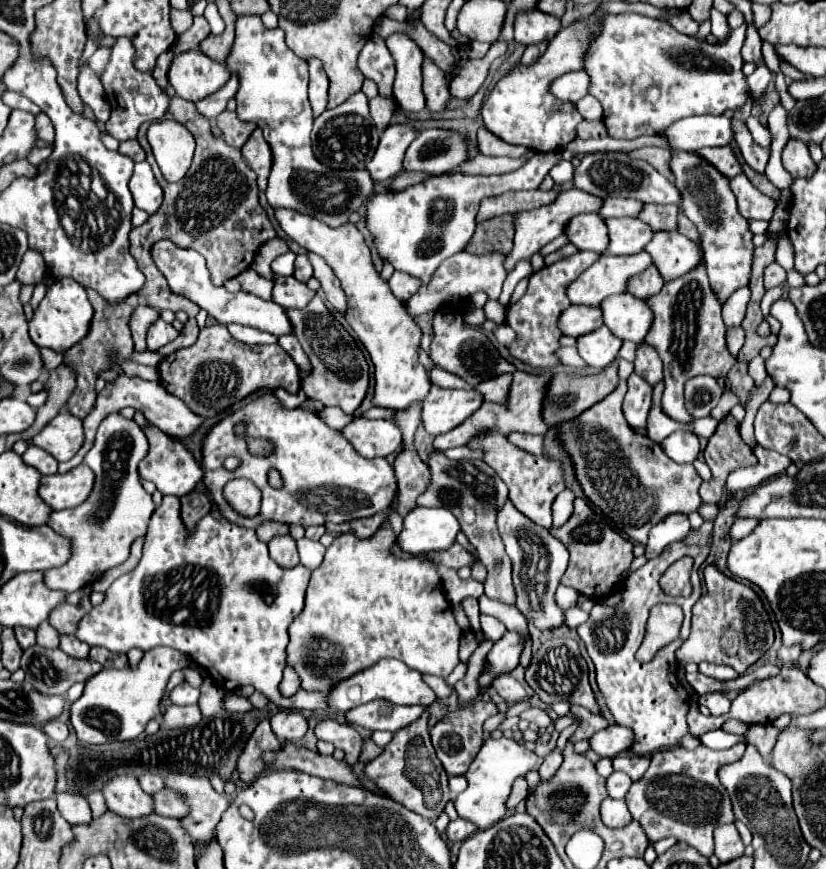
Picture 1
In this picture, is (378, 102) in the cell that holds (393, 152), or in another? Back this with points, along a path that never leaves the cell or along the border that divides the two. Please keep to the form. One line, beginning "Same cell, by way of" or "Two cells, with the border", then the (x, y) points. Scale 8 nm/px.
Two cells, with the border (380, 134), (383, 133), (383, 131), (390, 125)

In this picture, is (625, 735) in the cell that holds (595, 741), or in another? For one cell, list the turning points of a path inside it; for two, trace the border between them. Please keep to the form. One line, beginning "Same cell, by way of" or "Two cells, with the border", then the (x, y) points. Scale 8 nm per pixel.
Same cell, by way of (610, 737)

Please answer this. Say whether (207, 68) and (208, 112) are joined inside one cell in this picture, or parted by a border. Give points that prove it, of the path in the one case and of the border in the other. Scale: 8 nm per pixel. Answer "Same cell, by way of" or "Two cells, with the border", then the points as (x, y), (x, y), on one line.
Two cells, with the border (195, 103), (198, 100), (207, 98), (210, 94), (215, 94), (220, 88), (223, 88), (226, 82), (228, 82), (231, 73)

